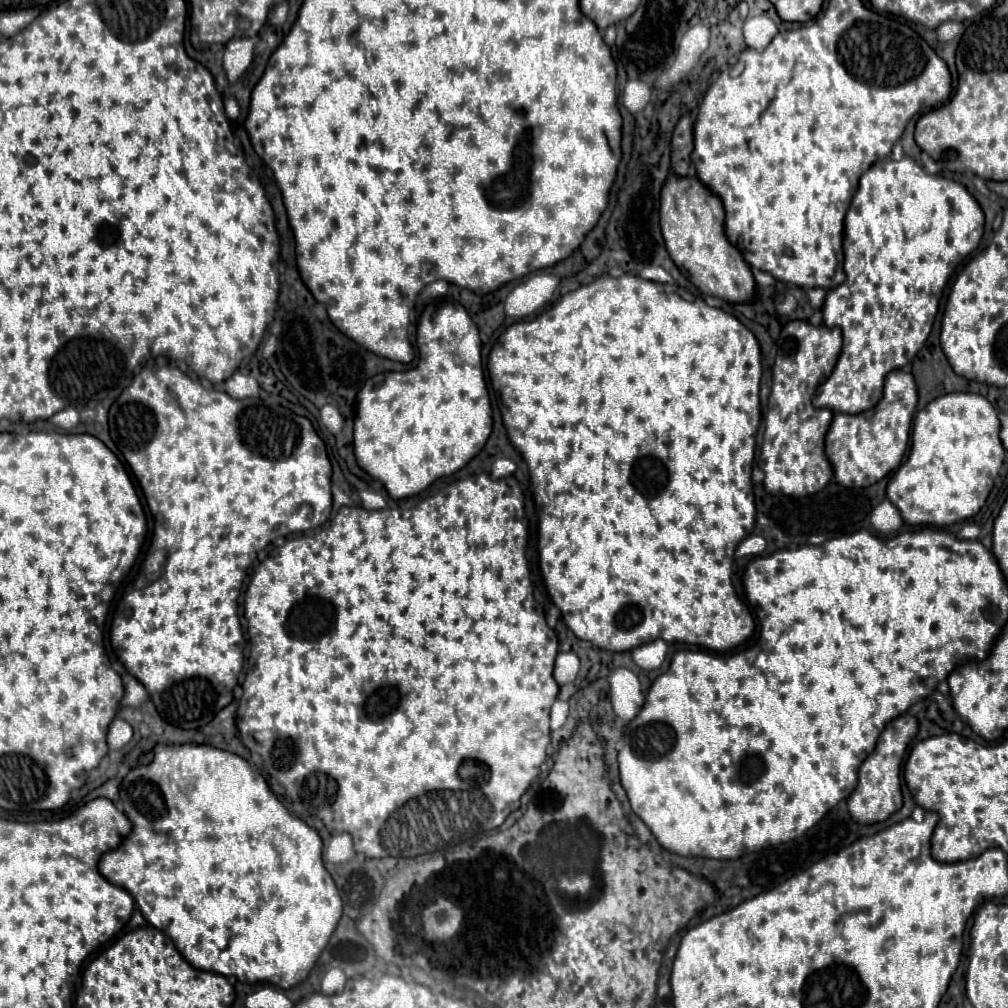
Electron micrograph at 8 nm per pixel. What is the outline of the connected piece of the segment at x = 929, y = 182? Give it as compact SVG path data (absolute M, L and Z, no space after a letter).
M889 157L879 159L875 165L871 165L871 169L867 173L861 175L859 189L857 189L857 193L851 201L851 207L845 215L843 251L845 251L845 275L847 275L847 279L839 287L835 287L827 293L827 299L825 299L825 305L823 305L823 323L829 325L829 327L837 325L843 331L843 351L839 355L839 361L837 361L831 377L819 387L817 395L813 397L815 407L827 407L833 413L851 413L851 415L855 415L855 413L869 411L879 403L881 393L883 393L883 381L885 381L887 373L909 365L913 361L913 357L917 355L917 351L927 341L927 337L931 333L931 327L933 327L933 321L935 321L935 315L939 311L939 299L943 295L943 289L945 289L949 277L953 275L953 271L961 265L961 261L977 249L977 245L981 241L981 235L983 235L983 223L985 223L985 215L983 215L979 203L973 199L973 195L961 183L949 181L949 179L943 179L943 177L937 177L937 175L929 175L911 157L903 157L901 161L893 161Z

